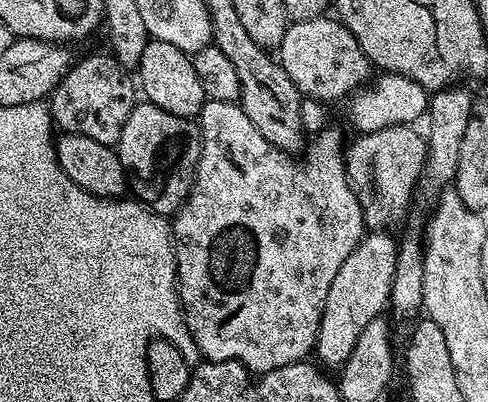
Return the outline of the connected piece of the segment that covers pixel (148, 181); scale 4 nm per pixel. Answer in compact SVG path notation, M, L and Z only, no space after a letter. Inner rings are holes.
M137 102L134 103L123 126L123 134L117 139L115 151L121 159L121 165L125 167L127 184L132 195L155 214L169 218L189 199L189 191L193 189L193 179L197 173L201 153L201 125L196 119L188 116L171 114L148 102Z

